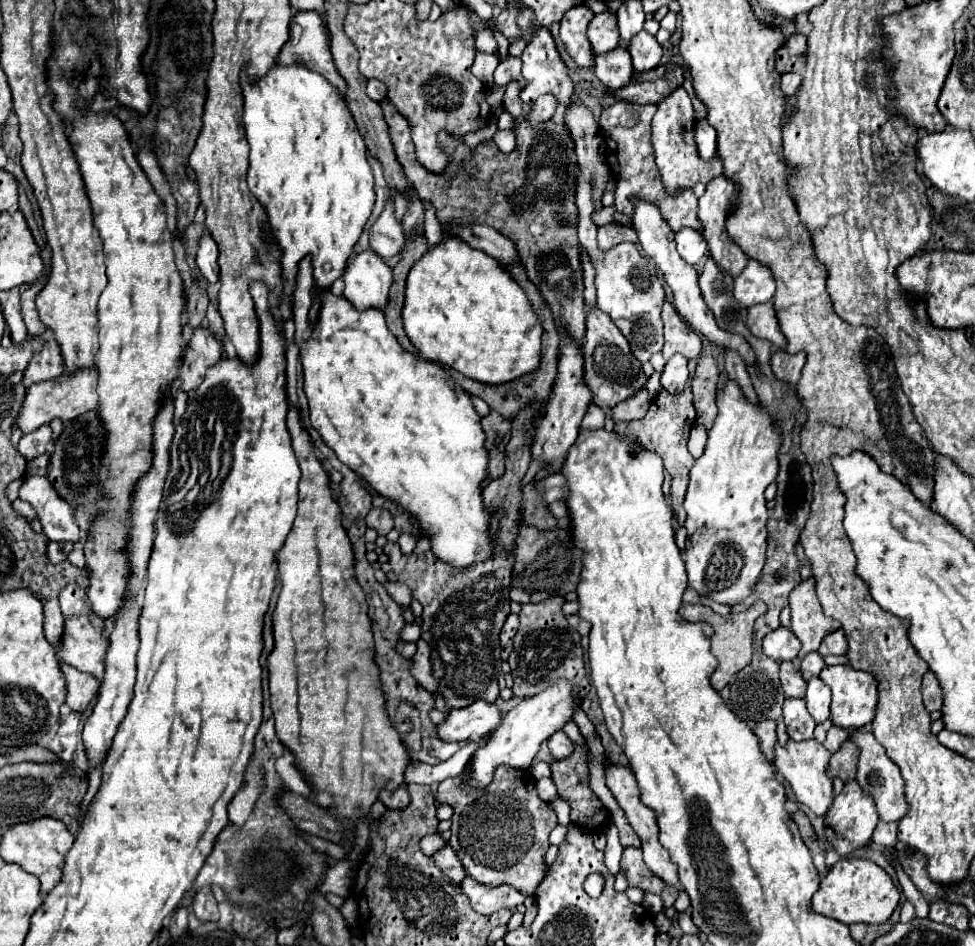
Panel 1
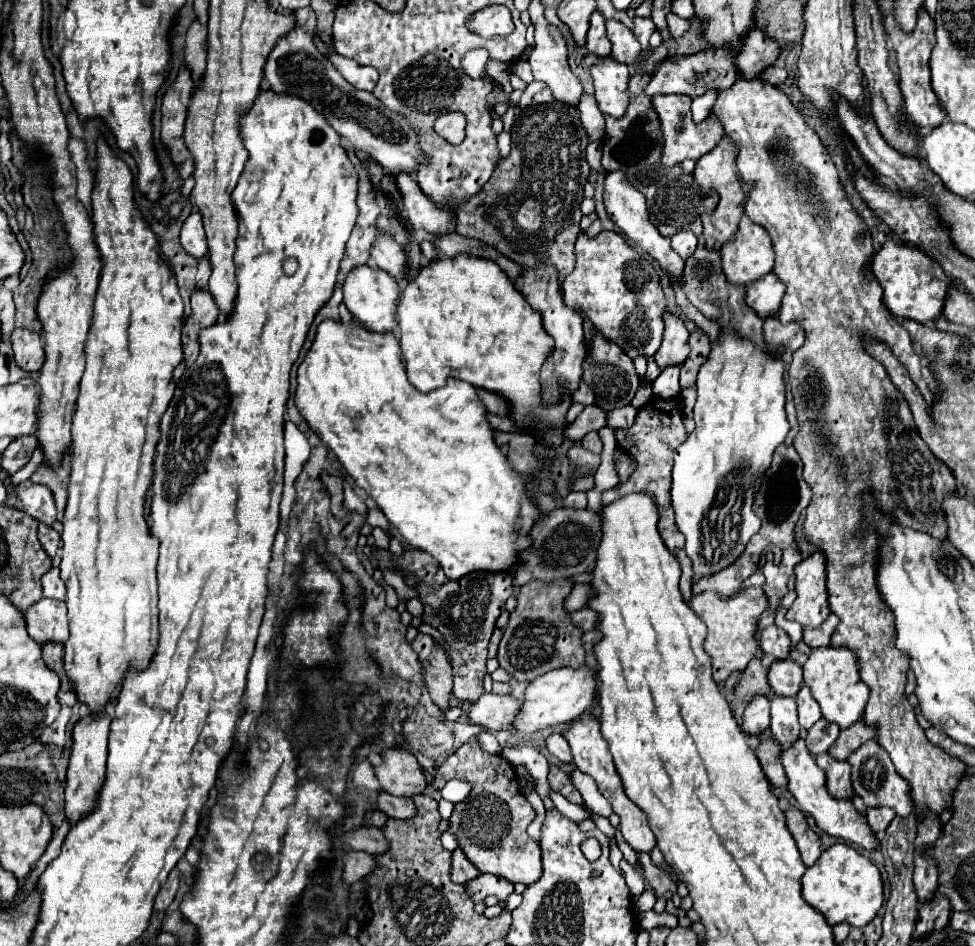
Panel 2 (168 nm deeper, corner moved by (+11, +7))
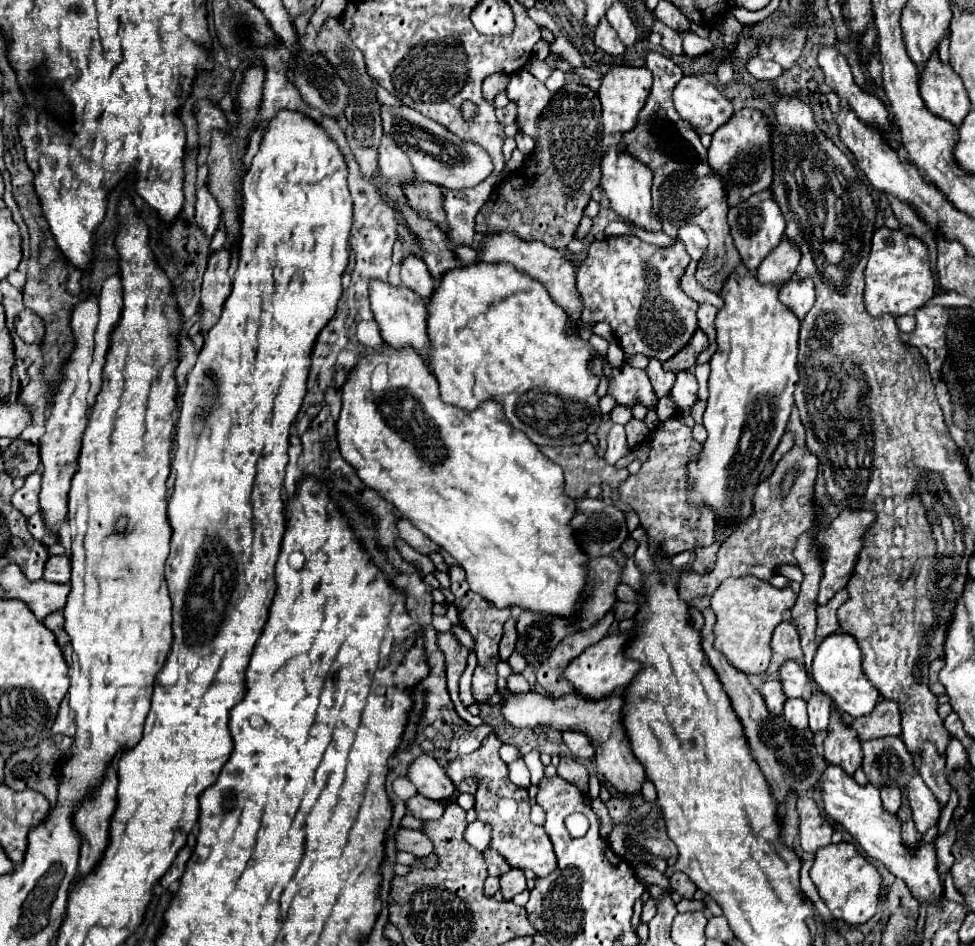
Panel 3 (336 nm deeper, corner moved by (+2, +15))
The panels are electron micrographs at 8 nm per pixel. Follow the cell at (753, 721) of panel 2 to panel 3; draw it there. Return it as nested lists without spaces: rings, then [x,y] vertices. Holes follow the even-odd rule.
[[[780,680],[764,682],[762,688],[760,688],[760,694],[764,696],[764,702],[766,702],[768,712],[774,714],[774,716],[780,716],[780,714],[782,714],[782,706],[784,706],[784,702],[786,702],[786,696],[784,696],[784,692],[782,692]]]

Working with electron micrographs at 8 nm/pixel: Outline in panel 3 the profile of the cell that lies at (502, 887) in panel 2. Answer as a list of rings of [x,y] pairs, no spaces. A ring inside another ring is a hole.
[[[512,868],[510,872],[500,876],[500,892],[504,896],[504,900],[510,900],[514,894],[526,890],[526,878],[524,872],[518,868]]]

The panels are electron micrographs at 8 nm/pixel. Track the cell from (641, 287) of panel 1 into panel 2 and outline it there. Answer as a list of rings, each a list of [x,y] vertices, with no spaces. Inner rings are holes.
[[[581,232],[575,256],[575,270],[563,280],[565,304],[581,310],[597,332],[605,340],[615,342],[631,360],[637,356],[655,356],[665,328],[661,312],[667,310],[667,304],[653,262],[645,254],[635,252],[615,232],[599,232],[595,238],[587,238]]]

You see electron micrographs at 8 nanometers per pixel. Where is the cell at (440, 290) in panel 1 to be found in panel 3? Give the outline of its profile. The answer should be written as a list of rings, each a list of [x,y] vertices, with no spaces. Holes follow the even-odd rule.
[[[476,262],[470,266],[460,266],[454,270],[448,270],[442,274],[438,286],[434,288],[430,300],[428,300],[428,318],[426,318],[426,326],[428,326],[428,340],[430,340],[430,348],[428,348],[428,362],[430,362],[430,370],[436,376],[438,384],[440,384],[440,398],[446,400],[448,404],[454,404],[458,408],[464,410],[474,410],[482,400],[494,396],[496,400],[502,400],[504,404],[504,412],[506,418],[510,420],[510,424],[516,430],[522,430],[534,444],[538,446],[566,446],[566,444],[580,444],[586,440],[590,428],[592,432],[596,432],[600,420],[602,420],[602,412],[598,408],[598,396],[596,396],[596,388],[598,388],[598,378],[592,376],[588,372],[588,360],[596,354],[596,350],[584,342],[580,336],[570,336],[566,334],[566,326],[568,326],[568,314],[564,308],[560,308],[560,304],[556,304],[548,290],[534,280],[530,274],[522,274],[516,268],[510,268],[508,264],[492,264],[492,262]]]

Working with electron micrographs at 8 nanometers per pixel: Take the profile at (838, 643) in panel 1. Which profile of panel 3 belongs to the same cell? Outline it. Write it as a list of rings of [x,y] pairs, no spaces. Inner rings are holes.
[[[842,590],[842,592],[838,592],[838,594],[830,600],[830,604],[826,604],[826,606],[818,606],[818,608],[816,608],[816,616],[818,616],[816,636],[826,638],[826,636],[838,632],[840,624],[838,624],[838,618],[836,618],[836,610],[838,610],[846,600],[848,600],[846,590]]]

